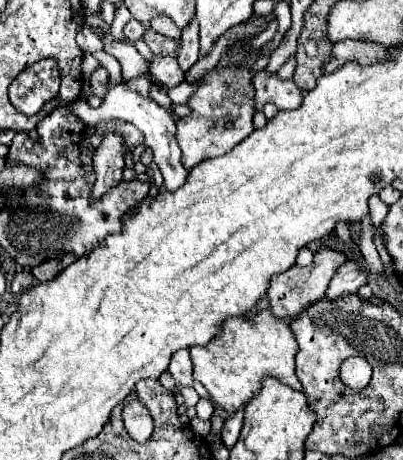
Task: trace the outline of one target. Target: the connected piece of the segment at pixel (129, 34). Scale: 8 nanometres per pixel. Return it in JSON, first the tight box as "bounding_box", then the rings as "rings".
{"bounding_box":[124,19,144,43],"rings":[[[136,19],[128,21],[126,27],[124,27],[124,35],[126,35],[126,39],[132,39],[132,43],[138,41],[138,39],[142,39],[142,35],[144,35],[144,27],[142,27],[142,23],[136,21]]]}

